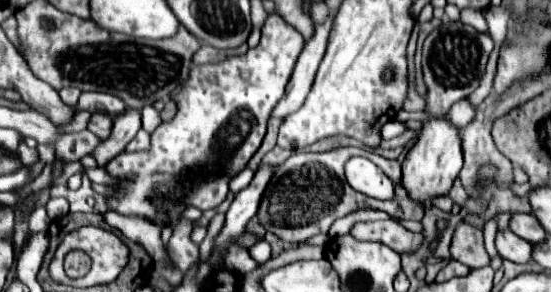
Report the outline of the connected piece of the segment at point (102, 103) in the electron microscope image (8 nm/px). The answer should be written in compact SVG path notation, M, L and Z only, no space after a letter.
M81 93L77 105L89 113L119 113L125 109L125 103L109 93Z

